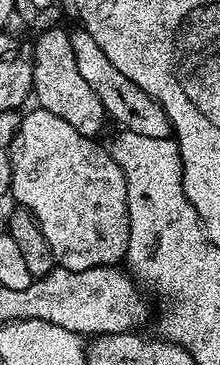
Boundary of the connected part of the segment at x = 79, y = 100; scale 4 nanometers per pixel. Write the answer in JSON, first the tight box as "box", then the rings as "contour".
{"box":[31,30,107,137],"contour":[[[61,30],[40,32],[34,38],[37,40],[32,40],[31,43],[33,48],[33,95],[36,106],[43,108],[47,113],[55,113],[55,117],[63,117],[63,121],[67,121],[67,125],[71,125],[71,129],[75,129],[79,133],[90,137],[100,136],[101,126],[107,123],[105,106],[103,101],[99,101],[99,97],[91,89],[91,85],[87,85],[87,81],[83,81],[83,76],[79,73],[79,65],[75,65],[75,51],[71,49],[69,31]]]}

